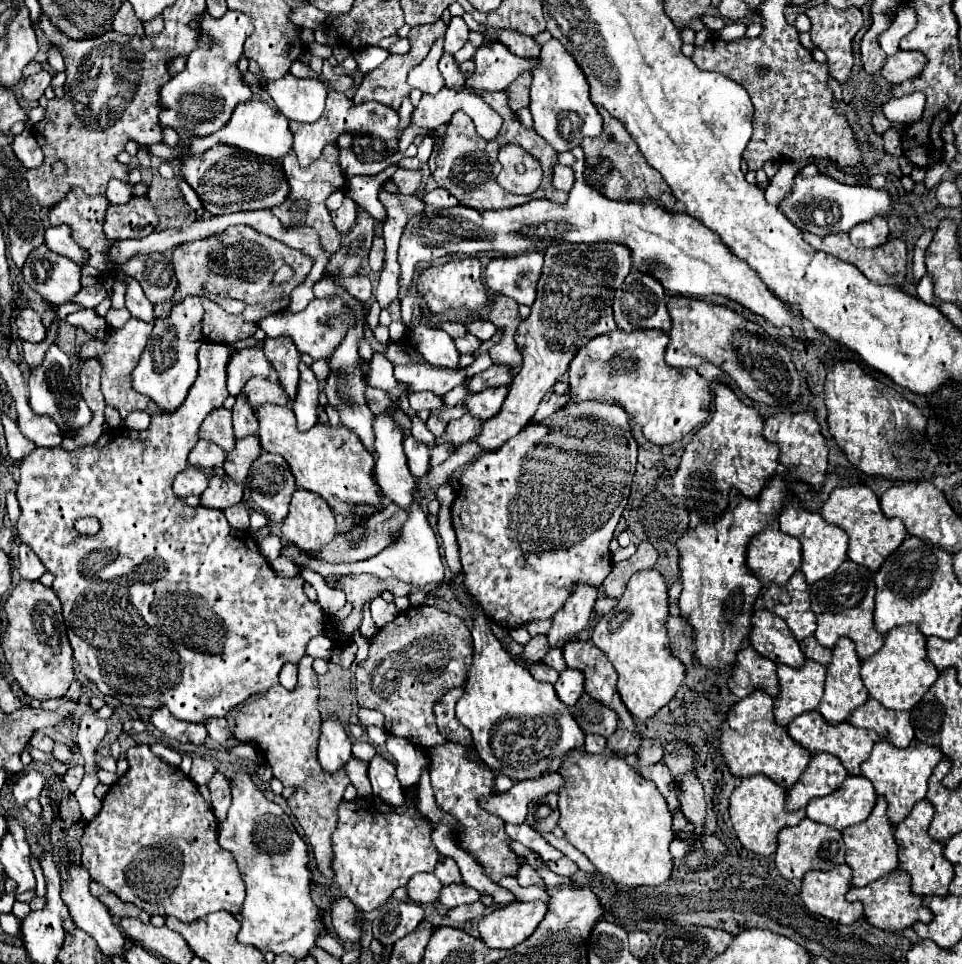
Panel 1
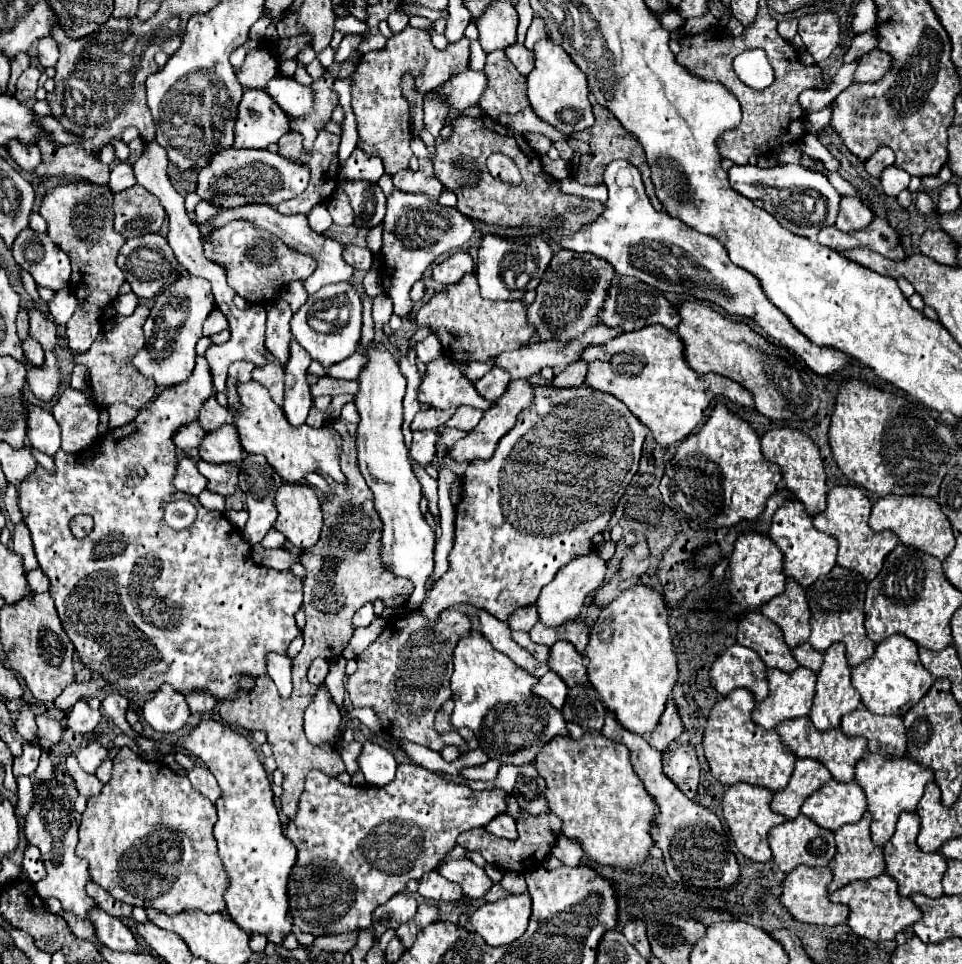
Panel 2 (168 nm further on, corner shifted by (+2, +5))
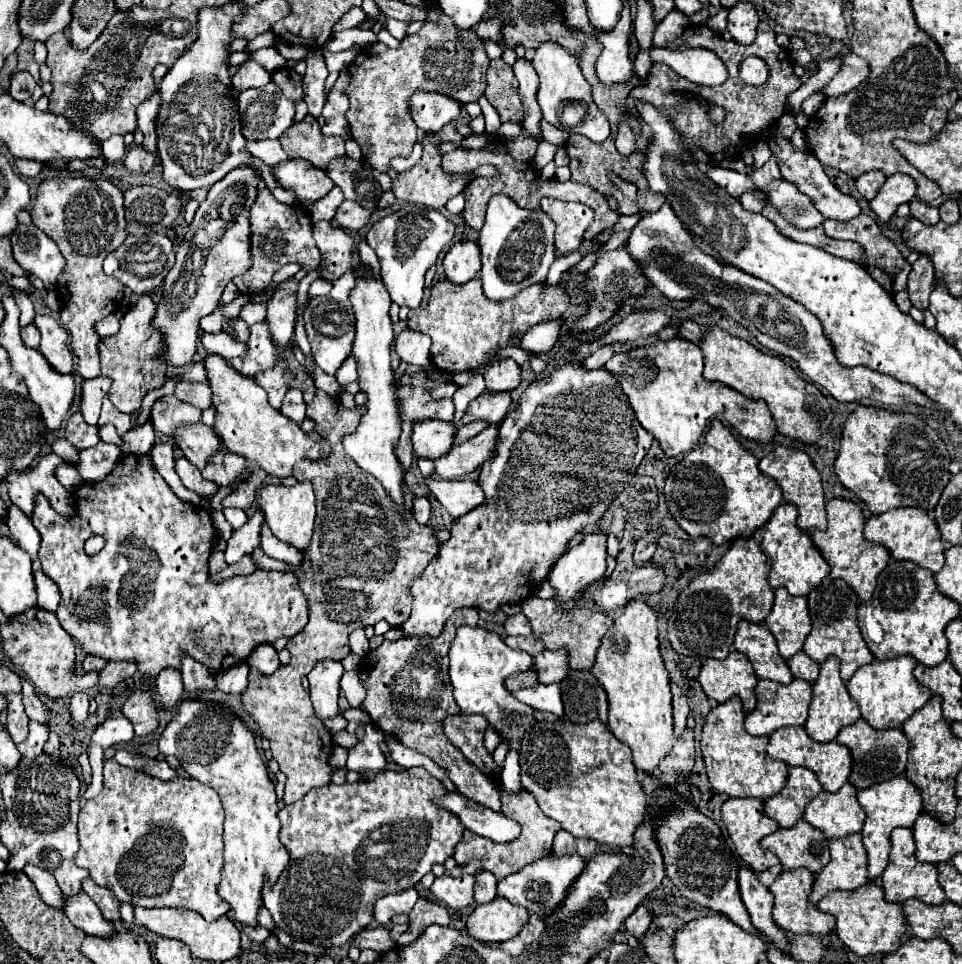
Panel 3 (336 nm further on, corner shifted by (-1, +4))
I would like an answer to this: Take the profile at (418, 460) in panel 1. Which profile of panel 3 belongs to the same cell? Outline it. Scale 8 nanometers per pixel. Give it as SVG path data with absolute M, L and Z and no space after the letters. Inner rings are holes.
M421 421L413 425L413 449L417 457L437 459L453 445L455 427L445 421Z

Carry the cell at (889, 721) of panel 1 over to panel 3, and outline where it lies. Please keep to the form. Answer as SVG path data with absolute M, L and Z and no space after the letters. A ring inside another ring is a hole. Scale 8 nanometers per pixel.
M859 719L853 725L847 725L839 731L837 743L847 745L851 749L855 763L853 763L849 781L857 789L865 789L877 781L885 781L885 779L903 775L903 771L905 771L909 741L905 739L905 733L901 729L875 729L865 719Z

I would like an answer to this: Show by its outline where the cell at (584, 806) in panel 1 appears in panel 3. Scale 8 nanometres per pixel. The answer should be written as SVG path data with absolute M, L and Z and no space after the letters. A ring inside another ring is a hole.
M539 721L521 743L519 763L523 787L535 795L543 813L559 821L561 827L573 837L587 837L615 849L635 843L635 831L647 813L647 797L637 781L637 769L633 765L629 745L619 741L603 723L571 725Z

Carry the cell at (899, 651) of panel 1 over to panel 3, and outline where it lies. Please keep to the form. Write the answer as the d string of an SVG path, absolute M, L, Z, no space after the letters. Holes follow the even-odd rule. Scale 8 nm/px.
M899 655L899 657L895 657L895 659L885 659L885 661L873 659L873 661L867 663L865 667L857 669L855 675L849 679L849 683L847 683L849 695L859 703L861 715L863 715L863 719L865 719L871 727L875 727L875 729L901 727L903 721L905 721L909 715L913 715L917 709L921 709L921 707L933 697L931 691L929 691L927 687L923 687L923 685L915 679L915 675L913 675L915 665L917 665L917 661L915 661L915 659L909 659L909 655Z

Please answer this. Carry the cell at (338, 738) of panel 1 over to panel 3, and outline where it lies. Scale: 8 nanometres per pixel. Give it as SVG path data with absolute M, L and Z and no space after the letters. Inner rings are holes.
M321 661L313 667L309 677L309 693L315 715L319 721L333 719L339 715L337 699L339 699L339 679L343 675L343 665L339 661Z

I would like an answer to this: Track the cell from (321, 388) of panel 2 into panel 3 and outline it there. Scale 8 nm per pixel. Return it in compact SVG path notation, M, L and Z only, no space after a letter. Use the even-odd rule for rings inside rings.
M277 363L275 367L267 369L267 371L261 371L255 375L255 381L257 385L261 385L267 393L269 393L269 403L279 409L281 407L281 401L285 397L285 393L291 389L291 387L299 387L305 395L305 401L309 403L315 393L317 393L317 387L313 383L313 379L305 373L299 373L299 365L291 365L291 363Z

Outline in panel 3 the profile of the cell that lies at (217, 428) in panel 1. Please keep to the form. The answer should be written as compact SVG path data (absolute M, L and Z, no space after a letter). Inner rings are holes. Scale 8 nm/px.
M181 381L175 387L175 397L191 403L193 407L205 411L211 407L211 387L207 383L193 383L193 381Z

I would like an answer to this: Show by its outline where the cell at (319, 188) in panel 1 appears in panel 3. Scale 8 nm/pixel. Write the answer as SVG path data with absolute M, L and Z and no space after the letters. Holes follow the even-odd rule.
M311 115L299 123L293 123L293 127L279 137L279 141L291 159L301 157L321 169L331 159L345 155L345 141L341 137L323 135L317 119Z

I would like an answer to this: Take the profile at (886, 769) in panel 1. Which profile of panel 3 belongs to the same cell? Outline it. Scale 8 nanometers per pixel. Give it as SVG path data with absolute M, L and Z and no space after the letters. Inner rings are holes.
M901 775L875 783L867 789L861 789L857 793L857 799L863 803L863 809L867 813L861 833L863 833L863 845L865 845L867 857L869 857L869 875L871 875L871 881L875 881L887 867L887 859L889 859L889 851L891 851L891 843L889 843L891 831L895 827L913 827L919 811L923 809L923 799L921 799L919 787Z

